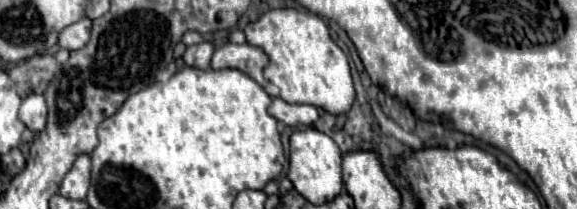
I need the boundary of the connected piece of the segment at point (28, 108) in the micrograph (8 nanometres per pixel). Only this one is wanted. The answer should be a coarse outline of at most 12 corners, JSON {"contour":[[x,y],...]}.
{"contour":[[43,95],[23,99],[19,119],[27,129],[45,129],[47,105]]}

